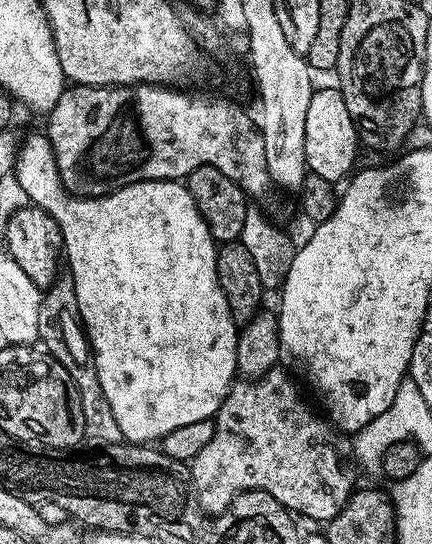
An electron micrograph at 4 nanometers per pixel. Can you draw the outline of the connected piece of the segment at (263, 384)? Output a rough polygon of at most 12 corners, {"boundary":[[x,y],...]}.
{"boundary":[[275,369],[235,382],[189,460],[207,516],[263,491],[325,525],[351,440]]}

